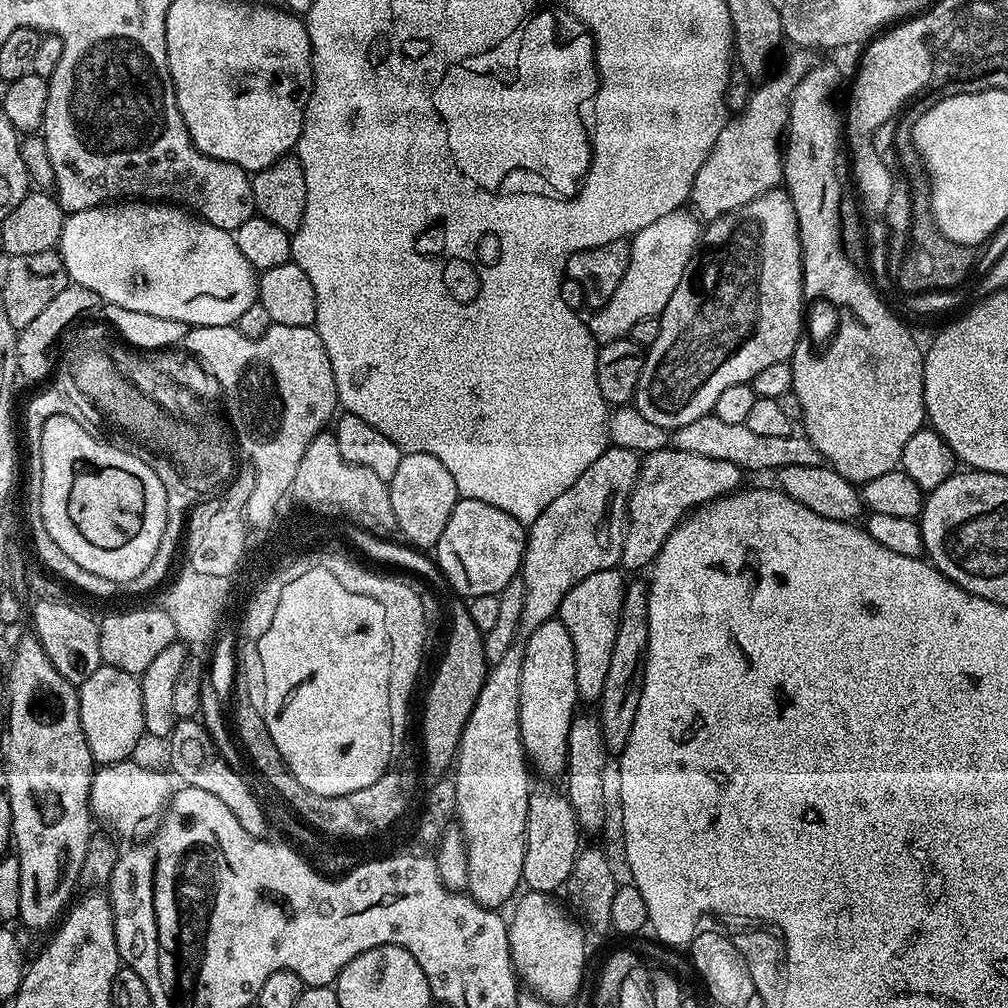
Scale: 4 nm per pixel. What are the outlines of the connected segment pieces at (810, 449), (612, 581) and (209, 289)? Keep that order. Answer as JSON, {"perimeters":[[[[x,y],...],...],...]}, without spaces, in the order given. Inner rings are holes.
{"perimeters":[[[[715,414],[698,418],[690,426],[682,426],[671,433],[671,447],[686,450],[690,454],[702,454],[702,458],[718,458],[722,462],[734,462],[741,470],[775,473],[786,466],[818,466],[822,457],[804,434],[793,434],[782,438],[754,434],[745,424],[722,422]]],[[[616,568],[598,570],[598,574],[582,578],[582,582],[578,582],[578,586],[574,586],[560,603],[558,619],[566,626],[570,642],[574,642],[574,678],[576,694],[581,701],[599,701],[602,686],[606,686],[610,654],[614,650],[614,638],[618,638],[618,622],[624,601],[626,579],[623,575],[625,573]]],[[[109,202],[99,204],[96,208],[87,208],[81,212],[71,213],[65,219],[58,251],[64,259],[64,269],[67,270],[71,283],[81,284],[90,290],[94,290],[94,294],[98,294],[104,304],[122,306],[122,310],[139,310],[141,314],[155,314],[157,318],[174,318],[174,322],[182,322],[189,326],[201,328],[202,326],[235,325],[236,320],[242,318],[242,313],[251,304],[257,303],[258,300],[256,295],[257,269],[252,268],[250,262],[246,262],[246,258],[242,258],[242,250],[238,250],[235,235],[168,202]]]]}

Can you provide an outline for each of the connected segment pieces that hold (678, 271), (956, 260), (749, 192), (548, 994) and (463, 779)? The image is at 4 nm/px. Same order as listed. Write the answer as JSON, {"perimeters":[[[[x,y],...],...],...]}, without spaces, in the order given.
{"perimeters":[[[[681,210],[670,212],[662,218],[650,222],[650,226],[646,226],[641,232],[631,237],[630,266],[626,266],[626,274],[622,274],[622,282],[618,282],[618,290],[614,290],[614,294],[610,294],[606,307],[593,311],[592,317],[587,317],[586,320],[590,334],[596,339],[597,345],[623,340],[632,333],[637,322],[642,322],[642,318],[659,317],[666,302],[670,302],[670,297],[674,295],[674,286],[678,286],[678,282],[682,282],[682,274],[686,270],[686,266],[696,255],[701,235],[701,221],[691,211]]],[[[919,111],[904,115],[893,125],[894,156],[898,164],[896,168],[908,179],[908,188],[912,194],[910,202],[912,222],[908,224],[908,229],[914,233],[914,238],[916,238],[912,256],[904,256],[902,260],[904,263],[902,284],[906,286],[906,294],[953,289],[954,285],[967,276],[972,264],[973,252],[969,245],[954,243],[953,240],[944,238],[937,230],[936,220],[932,214],[932,193],[928,172],[925,170],[913,142],[913,130],[914,126],[918,124],[919,117]]],[[[788,56],[783,64],[776,74],[774,72],[753,89],[744,110],[725,124],[713,150],[695,175],[690,204],[703,221],[714,221],[781,185],[782,143],[789,120],[791,96],[798,86],[796,60]]],[[[529,891],[523,893],[517,899],[519,902],[513,916],[510,916],[508,925],[512,964],[516,968],[519,979],[526,986],[528,984],[531,987],[529,989],[534,991],[535,995],[554,1006],[556,1004],[569,1005],[581,991],[586,962],[585,929],[566,908],[564,910],[555,900],[556,898],[549,893]]],[[[517,642],[502,654],[502,658],[497,664],[491,665],[488,669],[488,677],[482,686],[482,694],[478,694],[478,702],[470,714],[470,722],[466,722],[466,730],[462,730],[462,742],[460,751],[456,753],[454,761],[454,779],[456,782],[456,815],[458,817],[458,827],[464,834],[466,850],[468,851],[468,887],[467,895],[473,900],[477,900],[484,908],[503,909],[503,904],[508,899],[517,895],[516,887],[521,887],[524,875],[522,874],[522,862],[526,854],[526,822],[528,821],[528,794],[530,783],[528,784],[529,765],[526,763],[524,754],[524,743],[520,741],[520,683],[522,682],[522,662],[524,661],[523,643]]]]}

